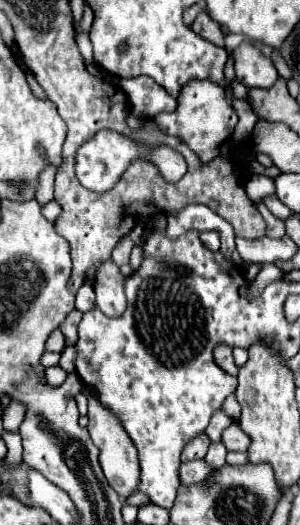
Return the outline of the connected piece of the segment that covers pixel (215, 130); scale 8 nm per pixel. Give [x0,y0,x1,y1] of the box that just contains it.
[155,81,237,163]

